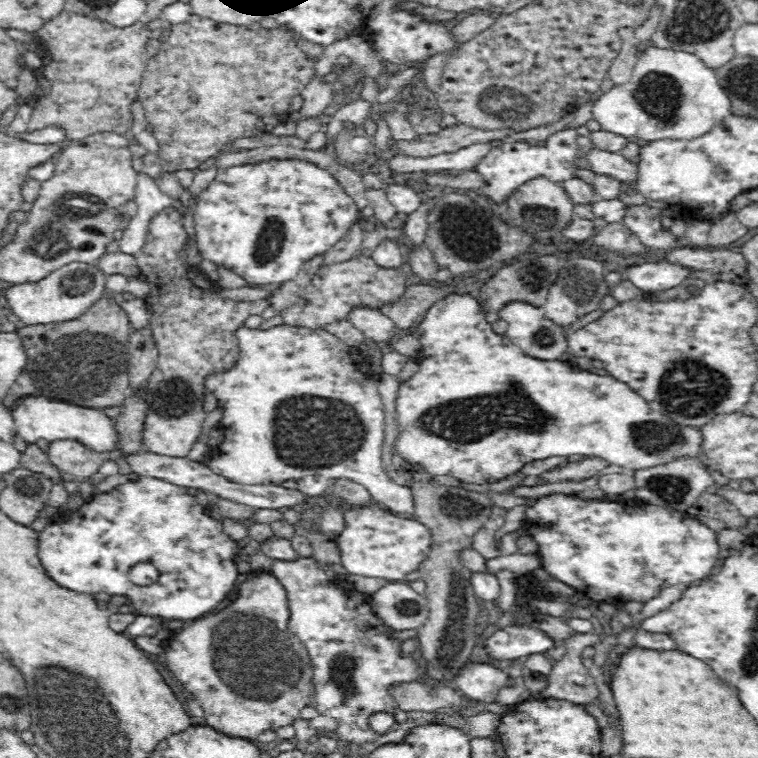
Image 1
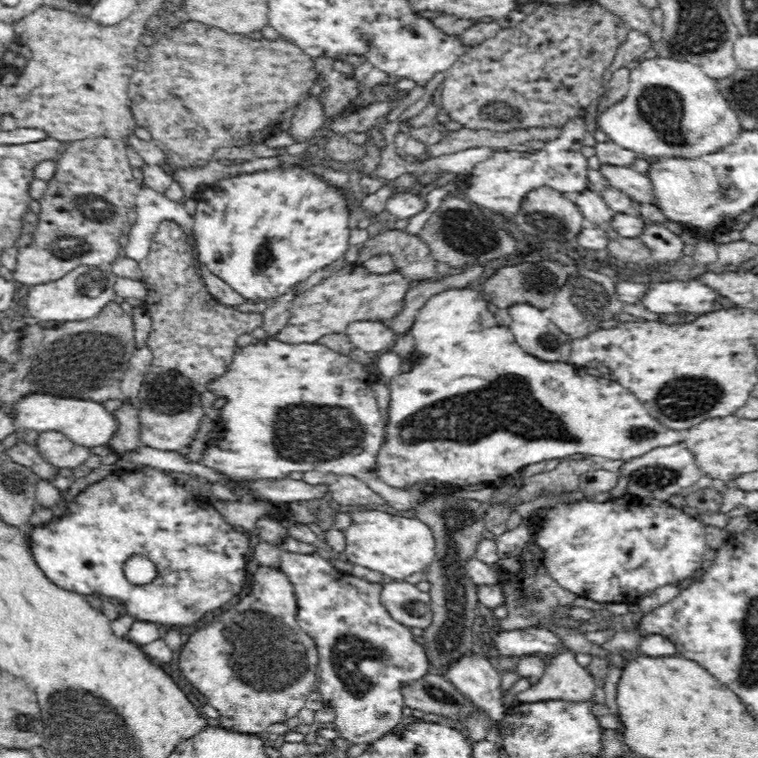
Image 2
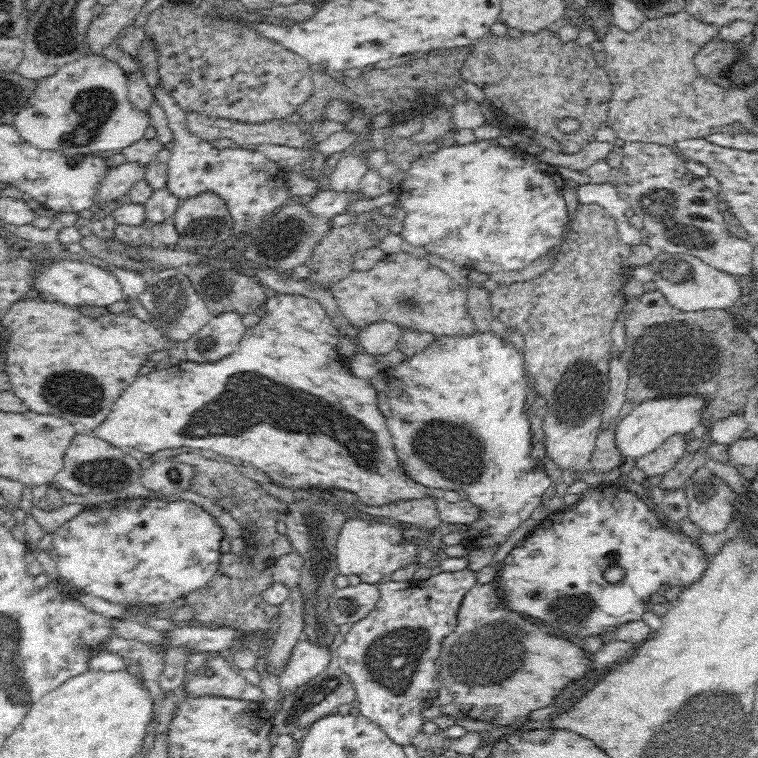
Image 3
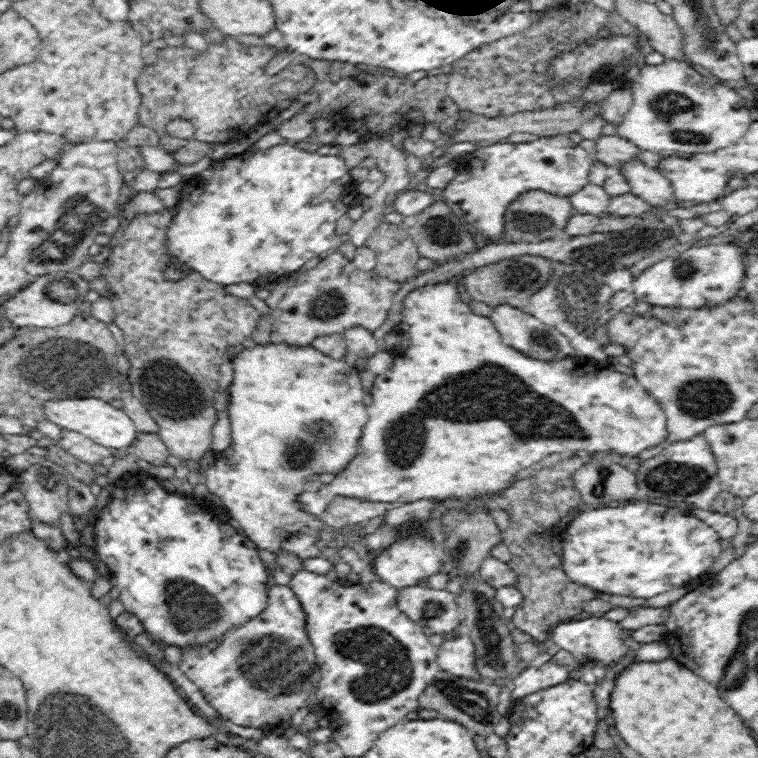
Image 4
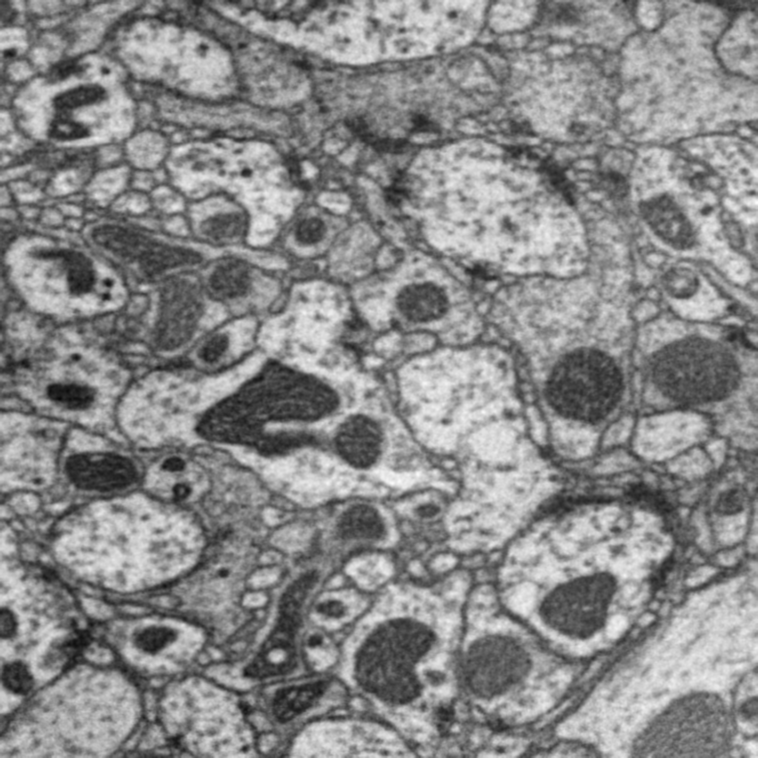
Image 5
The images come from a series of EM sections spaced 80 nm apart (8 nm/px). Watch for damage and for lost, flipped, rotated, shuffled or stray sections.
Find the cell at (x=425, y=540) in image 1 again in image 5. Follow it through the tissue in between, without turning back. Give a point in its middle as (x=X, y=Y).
(x=370, y=572)

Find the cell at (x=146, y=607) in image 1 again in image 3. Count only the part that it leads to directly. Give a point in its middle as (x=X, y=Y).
(x=553, y=579)

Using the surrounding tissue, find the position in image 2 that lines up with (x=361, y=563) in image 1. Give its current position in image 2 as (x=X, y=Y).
(x=366, y=559)

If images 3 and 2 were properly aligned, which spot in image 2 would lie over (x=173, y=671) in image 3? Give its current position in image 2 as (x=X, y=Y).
(x=595, y=666)

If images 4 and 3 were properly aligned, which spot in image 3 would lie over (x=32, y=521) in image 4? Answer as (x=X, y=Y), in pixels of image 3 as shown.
(x=728, y=538)

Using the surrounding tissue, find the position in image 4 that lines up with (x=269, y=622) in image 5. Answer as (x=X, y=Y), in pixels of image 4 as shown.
(x=498, y=622)

